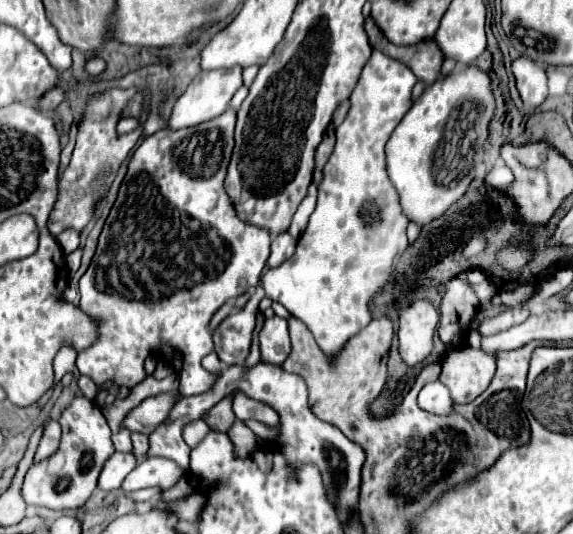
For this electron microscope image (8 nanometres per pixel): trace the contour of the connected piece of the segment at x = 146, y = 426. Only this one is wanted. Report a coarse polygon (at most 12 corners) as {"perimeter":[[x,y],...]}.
{"perimeter":[[177,393],[149,397],[121,427],[151,435],[167,419]]}

